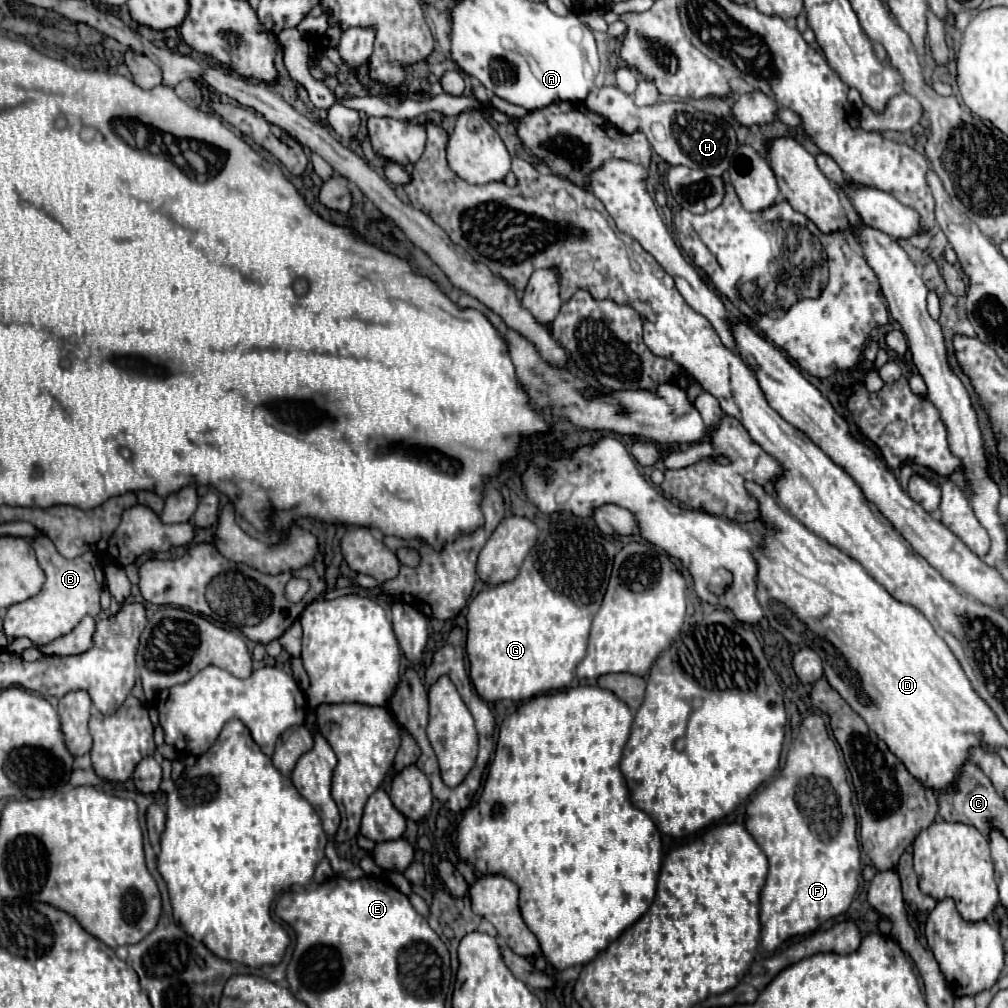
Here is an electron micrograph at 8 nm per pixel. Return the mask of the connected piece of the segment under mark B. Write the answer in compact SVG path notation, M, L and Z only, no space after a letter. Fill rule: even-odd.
M36 535L32 539L32 549L38 557L38 565L46 575L46 581L38 595L22 603L16 603L8 609L4 617L4 633L14 639L28 637L36 645L48 645L54 639L70 633L82 621L82 617L86 615L96 617L100 613L102 579L100 577L96 579L96 575L98 575L98 565L102 563L92 551L76 559L62 557L46 535Z

